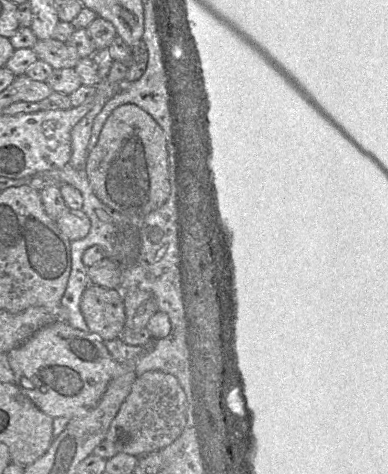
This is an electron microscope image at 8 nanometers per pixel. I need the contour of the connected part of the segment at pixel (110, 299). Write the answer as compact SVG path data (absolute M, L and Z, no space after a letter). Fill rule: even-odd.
M88 285L81 301L80 310L88 327L102 341L119 337L125 325L122 291L97 285Z

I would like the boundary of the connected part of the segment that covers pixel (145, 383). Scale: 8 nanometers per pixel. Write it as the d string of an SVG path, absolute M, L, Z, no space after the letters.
M147 371L134 380L131 390L108 428L105 440L109 441L117 453L135 457L159 451L171 444L182 432L185 425L185 394L177 379L160 371Z

